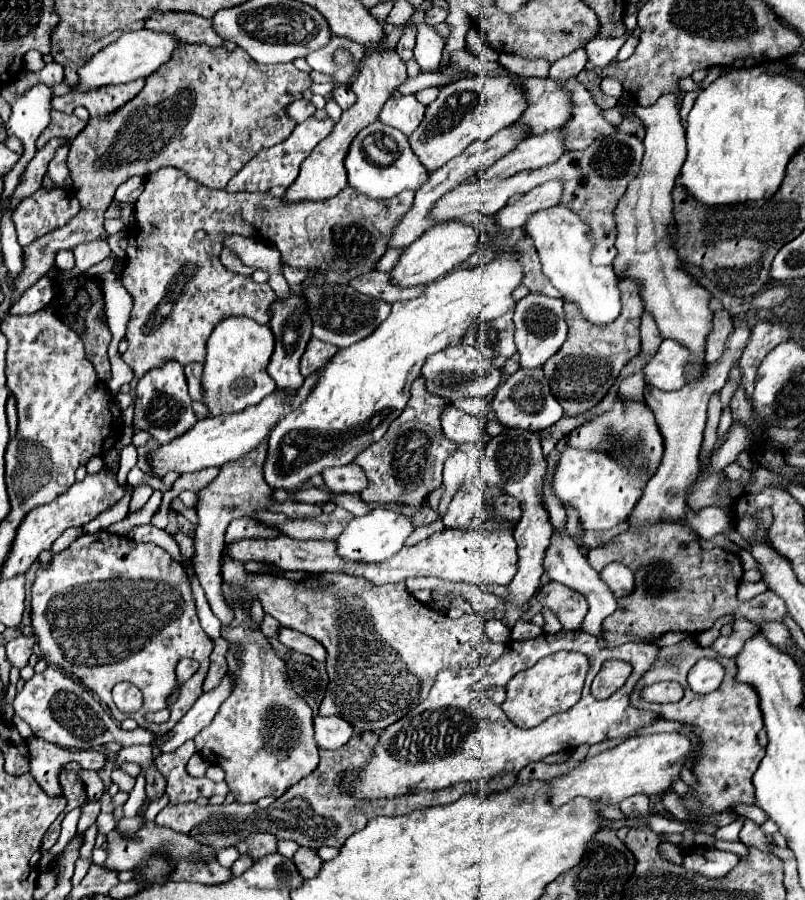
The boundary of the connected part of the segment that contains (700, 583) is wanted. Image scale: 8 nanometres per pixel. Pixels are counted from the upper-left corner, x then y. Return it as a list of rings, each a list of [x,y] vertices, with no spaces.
[[[653,524],[641,532],[623,532],[609,544],[603,544],[587,554],[593,570],[601,572],[611,562],[621,562],[635,574],[635,590],[617,600],[617,610],[603,620],[601,638],[607,648],[625,642],[653,642],[667,632],[701,634],[717,622],[717,618],[733,614],[761,626],[763,622],[783,622],[789,616],[785,600],[775,592],[739,602],[737,586],[743,576],[741,558],[729,550],[701,550],[697,534],[683,524]]]

